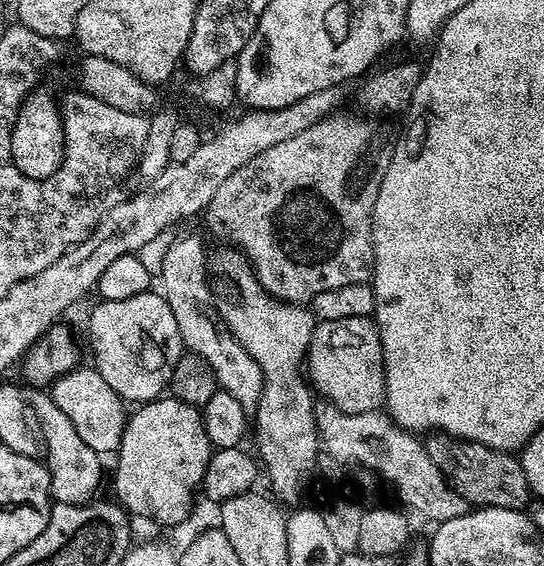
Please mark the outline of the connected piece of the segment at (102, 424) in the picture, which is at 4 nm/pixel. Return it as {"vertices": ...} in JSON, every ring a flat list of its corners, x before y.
{"vertices":[[83,365,78,369,61,376,50,388,49,394,55,404,73,421,73,429,81,436,81,441,89,445,89,449,100,453,118,452,123,431,127,428,129,411,126,411,124,400,101,377,101,373,94,366]]}

